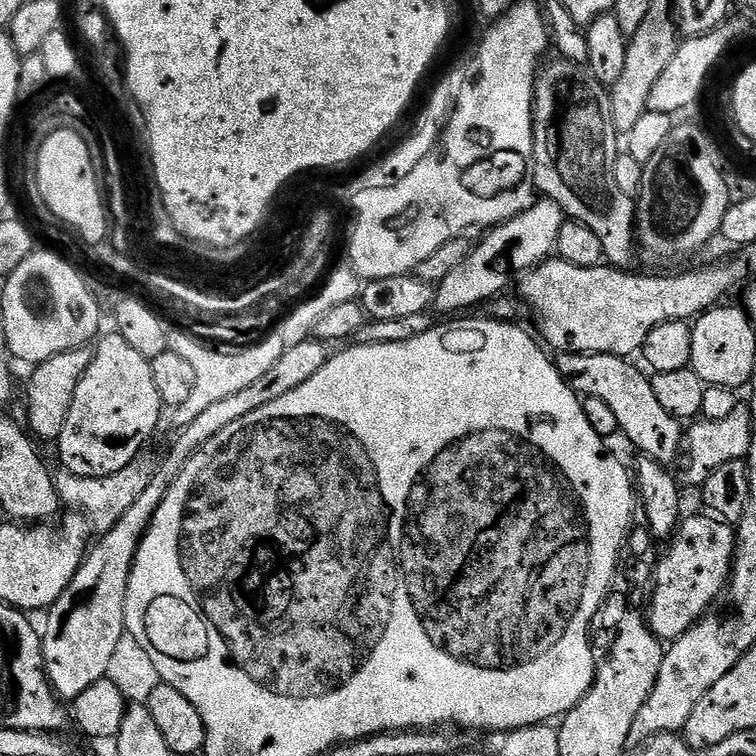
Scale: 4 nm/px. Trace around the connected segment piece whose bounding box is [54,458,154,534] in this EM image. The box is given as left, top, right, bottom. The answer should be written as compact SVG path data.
M144 459L132 460L125 468L118 470L118 474L106 474L102 478L86 478L63 470L57 471L54 479L61 505L65 509L85 516L97 533L109 532L114 526L114 522L118 522L118 518L122 518L122 514L126 514L126 510L130 510L130 506L134 506L134 502L141 496L142 490L146 490L146 486L150 486L154 464Z

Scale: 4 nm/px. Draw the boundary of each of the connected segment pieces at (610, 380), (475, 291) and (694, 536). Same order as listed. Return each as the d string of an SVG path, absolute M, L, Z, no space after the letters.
M578 352L575 354L560 354L555 357L554 363L557 370L562 374L562 378L568 381L568 385L575 390L581 397L584 398L602 398L602 402L606 402L606 406L610 406L610 410L614 410L614 418L618 418L618 426L620 427L620 432L622 436L625 436L634 447L637 448L637 453L646 455L650 457L654 462L663 464L665 466L672 466L672 463L676 460L676 455L681 455L682 452L682 424L681 421L675 420L670 414L666 414L665 408L659 404L658 397L654 395L654 386L652 385L651 379L646 375L643 376L638 369L632 365L633 361L631 359L625 358L623 356L611 356L610 354L598 354L597 352Z
M540 198L537 201L537 204L529 203L527 210L510 218L505 224L495 225L485 235L489 236L473 247L470 258L466 258L466 262L461 262L448 277L442 278L442 282L435 285L435 311L464 314L467 308L475 304L487 305L503 293L500 291L512 279L513 283L521 274L531 272L555 253L558 230L562 230L566 217L552 200Z
M699 514L681 519L680 527L667 541L662 555L656 562L656 579L652 586L652 594L646 605L646 619L652 628L652 633L662 642L677 640L685 630L700 621L701 616L709 611L720 599L725 588L728 587L728 578L732 571L732 558L736 554L736 533L733 525L723 524L713 516Z

